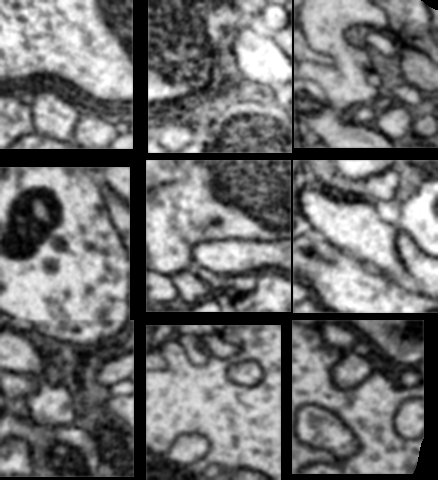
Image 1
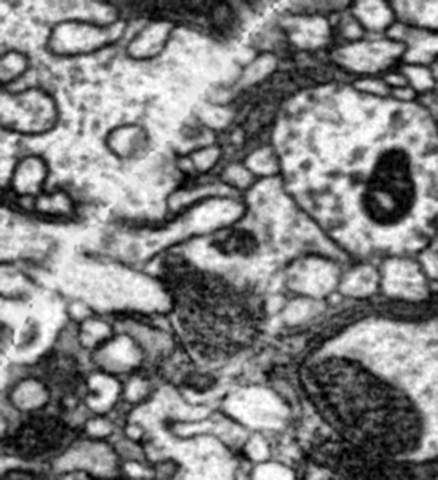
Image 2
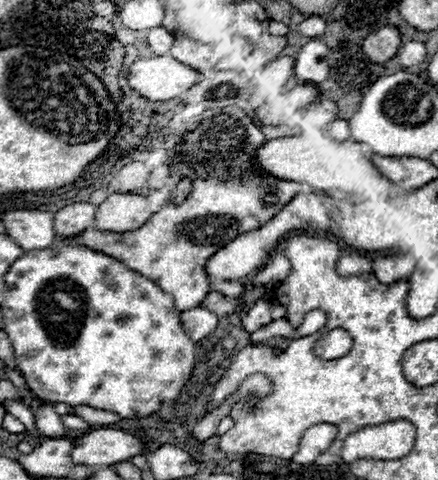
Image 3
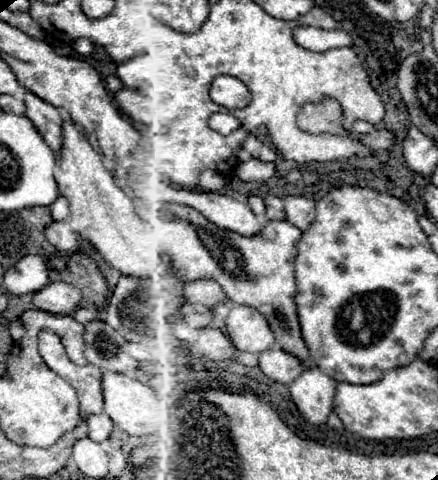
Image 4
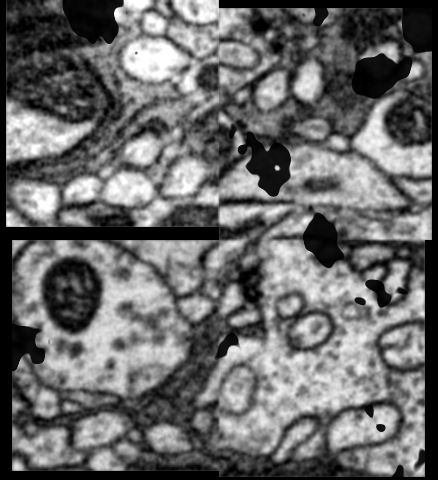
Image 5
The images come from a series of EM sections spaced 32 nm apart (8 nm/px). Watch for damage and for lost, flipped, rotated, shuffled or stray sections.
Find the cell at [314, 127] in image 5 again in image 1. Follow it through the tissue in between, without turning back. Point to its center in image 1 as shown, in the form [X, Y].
[385, 187]

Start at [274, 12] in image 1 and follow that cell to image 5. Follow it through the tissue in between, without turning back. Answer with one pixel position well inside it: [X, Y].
[153, 23]

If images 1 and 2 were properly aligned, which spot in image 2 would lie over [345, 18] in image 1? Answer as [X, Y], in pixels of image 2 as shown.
[185, 478]

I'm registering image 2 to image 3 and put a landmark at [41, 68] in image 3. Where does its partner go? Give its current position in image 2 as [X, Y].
[387, 435]

